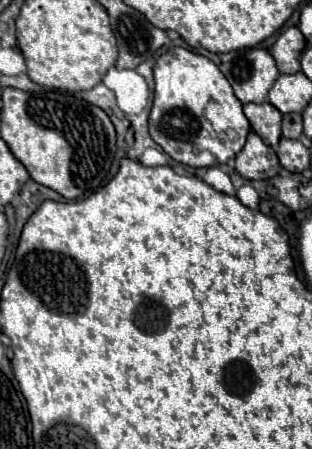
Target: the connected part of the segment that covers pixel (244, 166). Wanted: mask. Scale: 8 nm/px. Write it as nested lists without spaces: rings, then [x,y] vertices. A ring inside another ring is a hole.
[[[252,131],[244,149],[236,155],[236,171],[246,179],[270,179],[280,171],[276,153]]]

